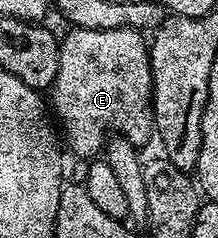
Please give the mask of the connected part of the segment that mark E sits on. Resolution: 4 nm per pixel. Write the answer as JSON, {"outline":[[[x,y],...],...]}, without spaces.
{"outline":[[[70,27],[67,32],[58,45],[56,81],[48,89],[49,106],[55,116],[62,118],[60,131],[65,146],[67,143],[80,158],[90,161],[103,154],[111,133],[123,135],[135,145],[152,139],[155,134],[154,82],[147,36],[132,27]]]}

